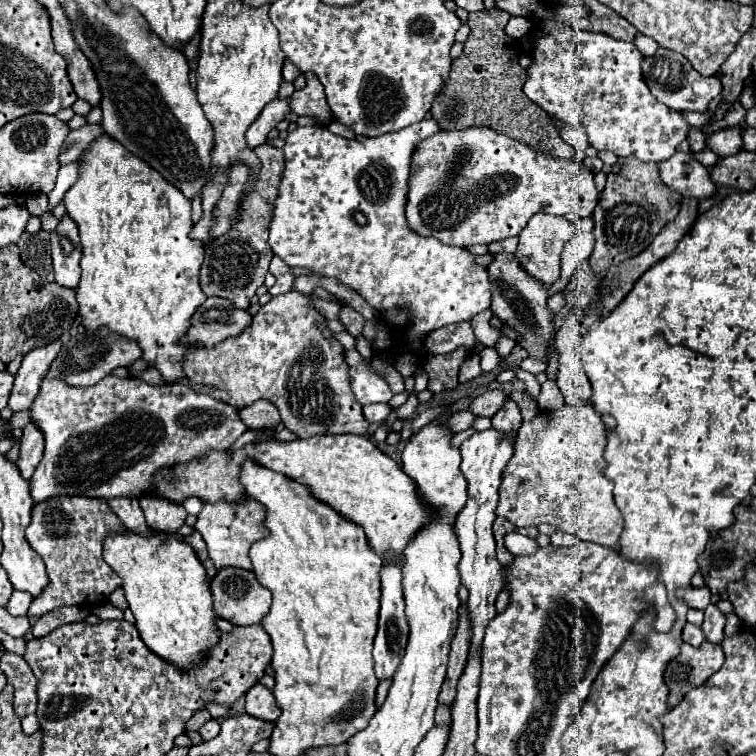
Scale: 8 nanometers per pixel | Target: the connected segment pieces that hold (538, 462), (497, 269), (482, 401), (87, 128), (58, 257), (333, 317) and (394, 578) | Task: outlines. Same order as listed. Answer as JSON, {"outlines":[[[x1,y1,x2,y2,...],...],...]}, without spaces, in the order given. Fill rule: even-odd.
{"outlines":[[[563,405,525,421,515,441,515,453,503,469,497,515,517,527,549,523,583,541,617,547,621,513,613,501,613,485,601,475,605,451,605,425,585,405]],[[497,253,489,265,489,281,491,281,491,311,503,321,517,329,517,341,529,351,529,355,547,359,547,349,553,349,553,327,551,313,547,311,547,291,543,283,537,283,531,275,527,275,517,259,509,253]],[[487,391,469,403,469,411,477,417,491,417,497,407,501,407,505,397,507,395,503,391]],[[85,123,83,127,71,131,69,139,65,141,65,151,61,153,61,165,77,161,89,149,89,145,97,139,97,135,101,137,101,133,103,133,103,127,99,123,97,125]],[[63,215,57,229,51,231,51,257,55,269,55,281,63,287,75,289,81,277,81,243,79,243,79,229,77,223]],[[313,295,313,305,317,305,317,309,319,309,329,321,339,321,339,311,341,311,341,305,339,305,339,303,323,301,323,299,319,299,319,297]],[[383,563,381,571,381,611,379,611,379,625,377,635,373,641,373,659,375,659,375,673,379,679,391,679,401,655,405,653,405,643,409,635,407,615,405,615,405,599,403,599,403,573,399,565]]]}

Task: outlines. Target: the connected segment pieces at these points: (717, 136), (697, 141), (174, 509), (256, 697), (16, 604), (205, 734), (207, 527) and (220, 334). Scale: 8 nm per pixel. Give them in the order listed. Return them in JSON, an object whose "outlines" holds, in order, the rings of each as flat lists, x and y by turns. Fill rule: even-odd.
{"outlines":[[[743,127,719,129,707,137,707,147,711,151,715,151,719,157,737,153,741,149,741,131,743,131]],[[695,127,689,129,687,141,689,141,691,153,697,153,697,151,703,151,703,149,705,149,705,135,703,135,699,129,695,129]],[[141,497,139,505,145,513,147,525,155,531,171,531,175,533,187,517,187,511,183,509,183,505,169,501,169,499,161,499,161,497]],[[261,683,253,685,253,689,247,691,245,711,247,711,247,715,263,719,263,721,277,721,277,717,281,715,281,709,277,707,273,693,267,687,263,687]],[[13,591,11,599,9,599,9,603,7,603,7,611,9,611,11,615,15,615,15,617,27,615,27,609,29,609,29,605,31,605,31,599,33,599,33,597,29,597,29,593,25,593,25,591]],[[209,719,209,721,199,729,199,733,201,733,201,737,203,737,205,741,209,741,209,739,217,737,217,733,219,733,219,721]],[[221,499,217,503,205,503,203,511,197,515,195,529,203,535,207,547,209,547,209,557,217,569,221,569,221,567,251,569,251,561,247,555,249,547,251,547,251,543,255,543,257,539,267,535,263,523,261,523,263,513,265,513,265,507,255,499,243,499,243,501]],[[207,297,207,301,195,311,193,325,185,341,205,343,213,347,229,337,241,335,251,325,251,315,245,309,235,307,223,297]]]}

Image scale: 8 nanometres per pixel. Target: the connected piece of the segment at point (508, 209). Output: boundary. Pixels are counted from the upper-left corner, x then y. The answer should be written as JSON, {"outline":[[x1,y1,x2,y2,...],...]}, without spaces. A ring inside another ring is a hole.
{"outline":[[467,127,461,131,439,131,423,139,411,155,411,175,405,215,409,229,421,237,435,237,445,245,467,247,513,237,525,227,531,215,543,211,551,215,575,213,589,217,599,203,599,191,593,183,593,173,575,159,557,159,541,153,525,143,519,143,491,127]]}

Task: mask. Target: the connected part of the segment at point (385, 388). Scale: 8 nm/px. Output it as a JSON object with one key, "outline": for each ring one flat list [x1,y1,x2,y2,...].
{"outline":[[363,363,359,367,351,367,349,375,351,375,351,389,361,405,389,403,389,399,391,399,389,385,377,373,373,373,367,367,367,363]]}

